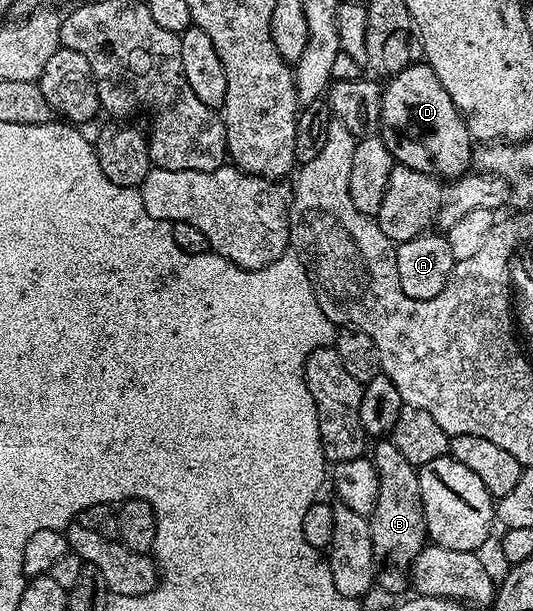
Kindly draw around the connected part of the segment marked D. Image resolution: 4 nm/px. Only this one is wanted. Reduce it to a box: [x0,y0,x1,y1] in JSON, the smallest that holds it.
[378,61,474,181]

